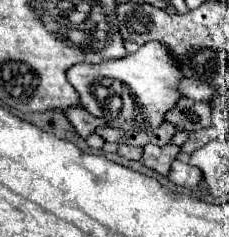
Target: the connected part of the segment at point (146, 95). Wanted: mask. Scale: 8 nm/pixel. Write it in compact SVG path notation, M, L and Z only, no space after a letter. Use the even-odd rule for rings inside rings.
M147 42L135 54L129 54L121 60L103 60L101 64L77 64L77 66L67 70L67 80L79 92L81 106L97 118L105 118L105 108L93 94L93 86L101 78L115 78L115 80L127 84L131 88L131 94L133 94L135 102L145 112L143 128L153 130L153 128L159 128L165 122L165 114L171 112L175 108L177 100L183 96L179 92L179 82L185 76L181 76L181 70L179 70L177 62L173 60L173 56L169 56L169 50L161 42Z

